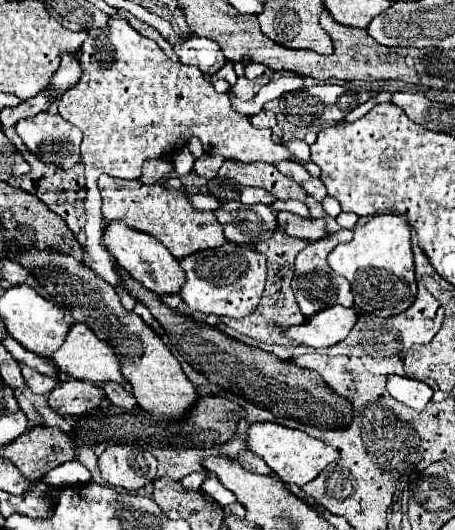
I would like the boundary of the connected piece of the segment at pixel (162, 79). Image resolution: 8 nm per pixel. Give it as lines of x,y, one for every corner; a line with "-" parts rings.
111,16
107,26
91,28
79,52
79,58
83,64
83,76
77,86
67,90
65,96
57,100
57,112
83,132
81,160
85,164
85,178
87,178
85,196
95,196
97,178
101,174
109,174
109,176
117,176
125,180
139,178
143,160
159,158
165,152
175,154
193,136
201,138
207,154
221,154
227,158
235,158
239,162
271,162
273,164
279,160
293,158
293,154
283,144
275,144
271,140
271,130
267,128
259,130
249,124
247,116
233,112
229,94
215,92
213,84
203,78
199,68
169,60
165,52
153,40
133,30
133,26
125,18

